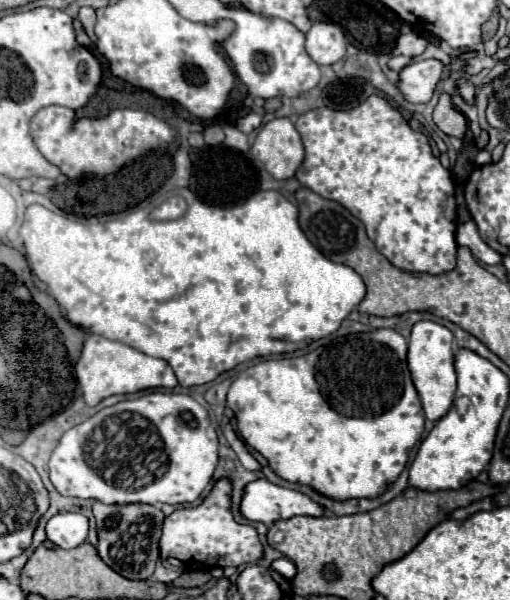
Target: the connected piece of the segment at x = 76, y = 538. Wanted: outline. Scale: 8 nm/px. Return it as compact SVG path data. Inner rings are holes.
M58 513L48 521L46 535L62 549L78 547L88 537L88 519L82 513Z

